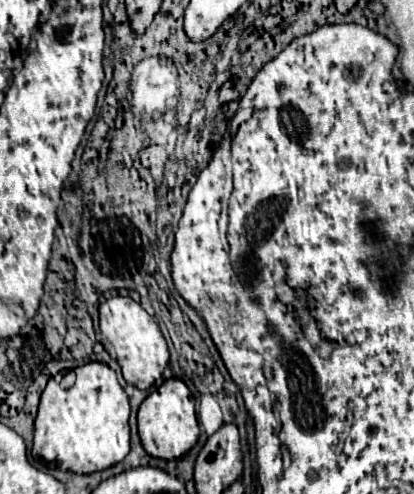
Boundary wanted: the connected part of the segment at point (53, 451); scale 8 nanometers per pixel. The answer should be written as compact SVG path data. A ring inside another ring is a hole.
M88 362L76 368L76 384L70 390L62 390L60 380L62 380L60 374L56 378L50 378L48 386L42 392L38 416L34 421L36 428L34 428L32 456L36 456L36 446L42 446L40 458L56 464L62 472L74 472L74 474L92 474L122 462L124 456L130 452L130 426L128 426L130 404L126 392L118 384L116 372L110 370L106 364Z

